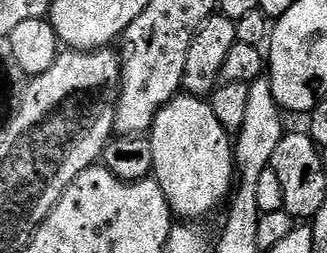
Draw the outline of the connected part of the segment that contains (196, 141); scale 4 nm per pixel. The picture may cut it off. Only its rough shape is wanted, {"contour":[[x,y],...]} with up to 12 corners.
{"contour":[[181,93],[150,132],[173,216],[204,221],[234,191],[234,143]]}

